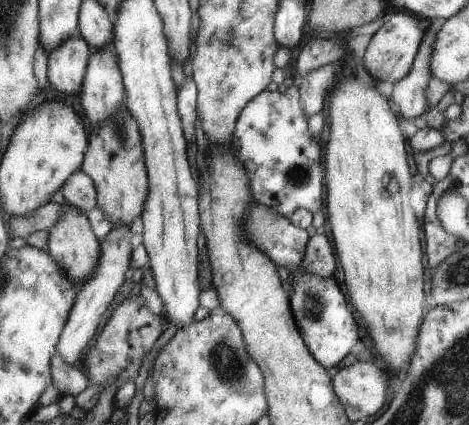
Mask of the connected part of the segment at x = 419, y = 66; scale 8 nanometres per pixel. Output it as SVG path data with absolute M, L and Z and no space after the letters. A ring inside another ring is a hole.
M430 22L427 38L423 39L411 73L394 84L390 98L398 104L402 121L412 119L412 117L423 117L426 107L430 105L425 93L433 78L432 56L437 33L441 27L441 22Z

